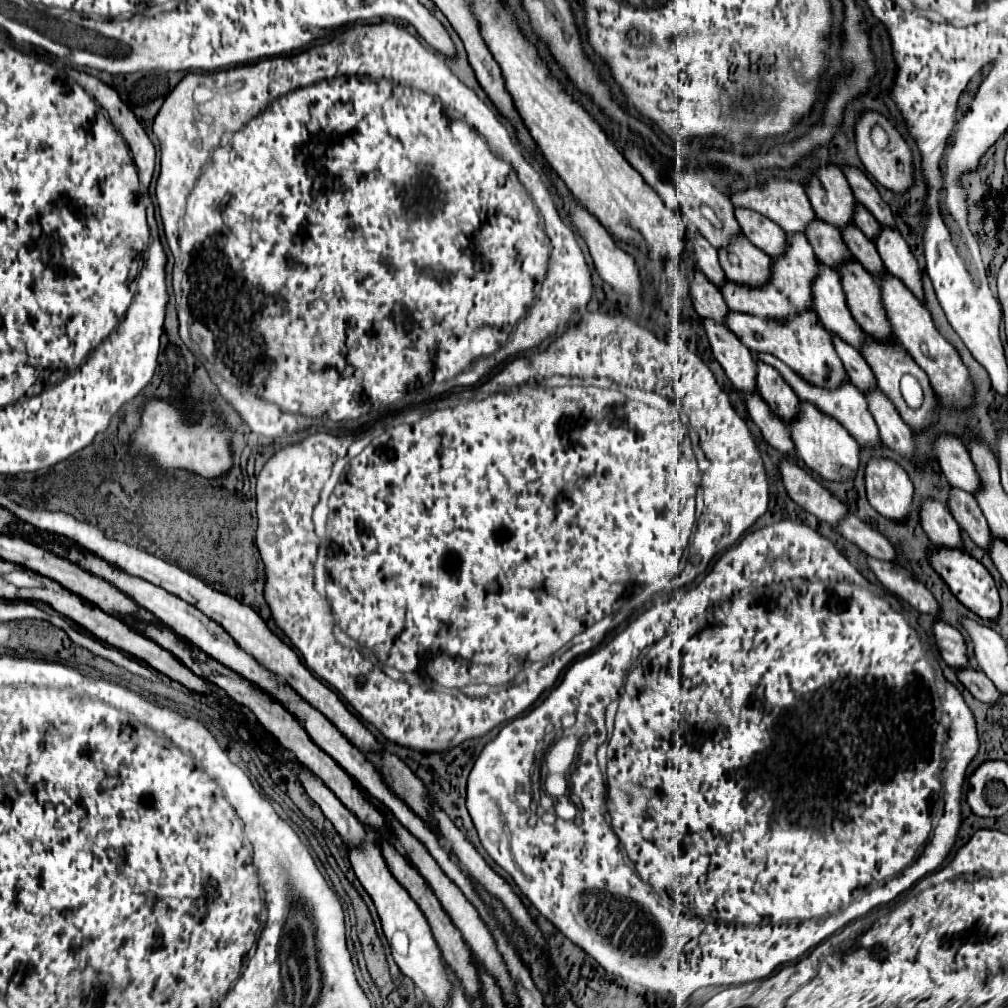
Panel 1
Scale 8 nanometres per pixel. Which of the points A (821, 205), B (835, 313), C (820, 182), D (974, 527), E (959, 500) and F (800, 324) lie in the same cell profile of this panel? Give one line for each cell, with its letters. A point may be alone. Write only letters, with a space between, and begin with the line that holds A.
A C
B
D E
F

